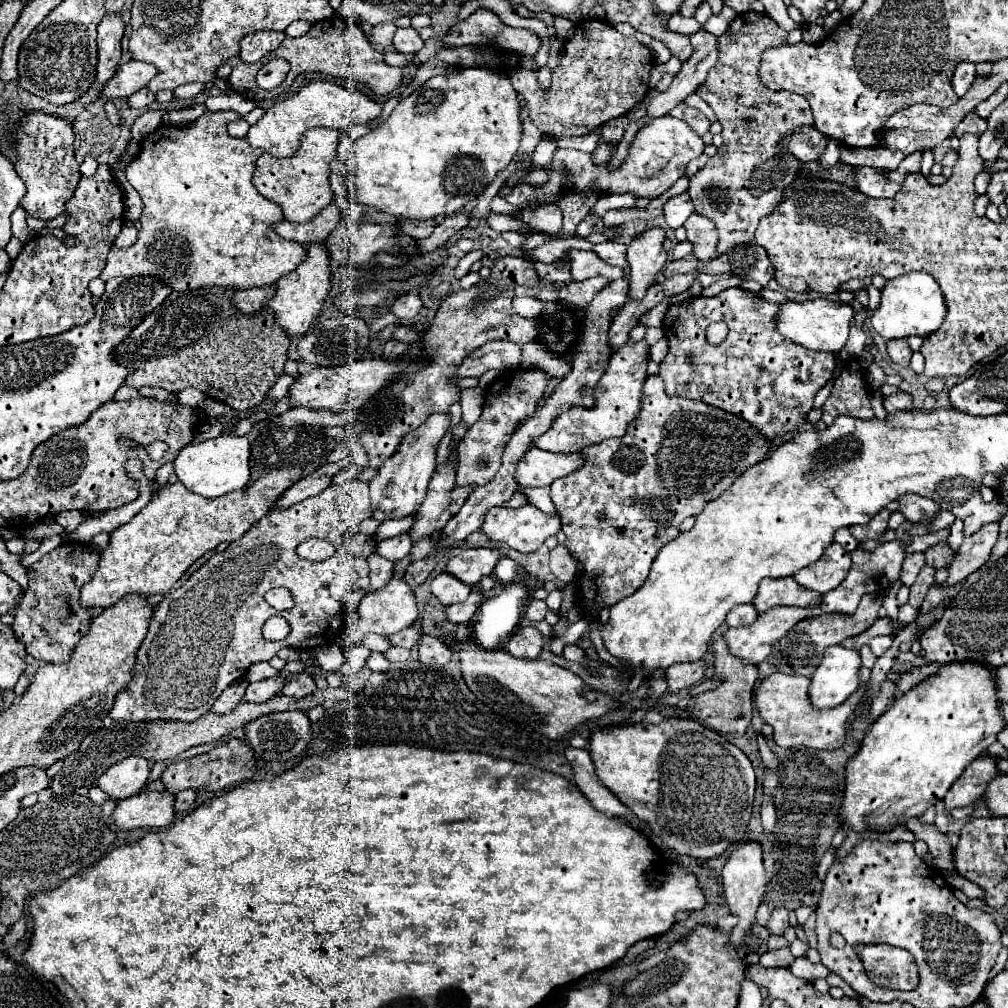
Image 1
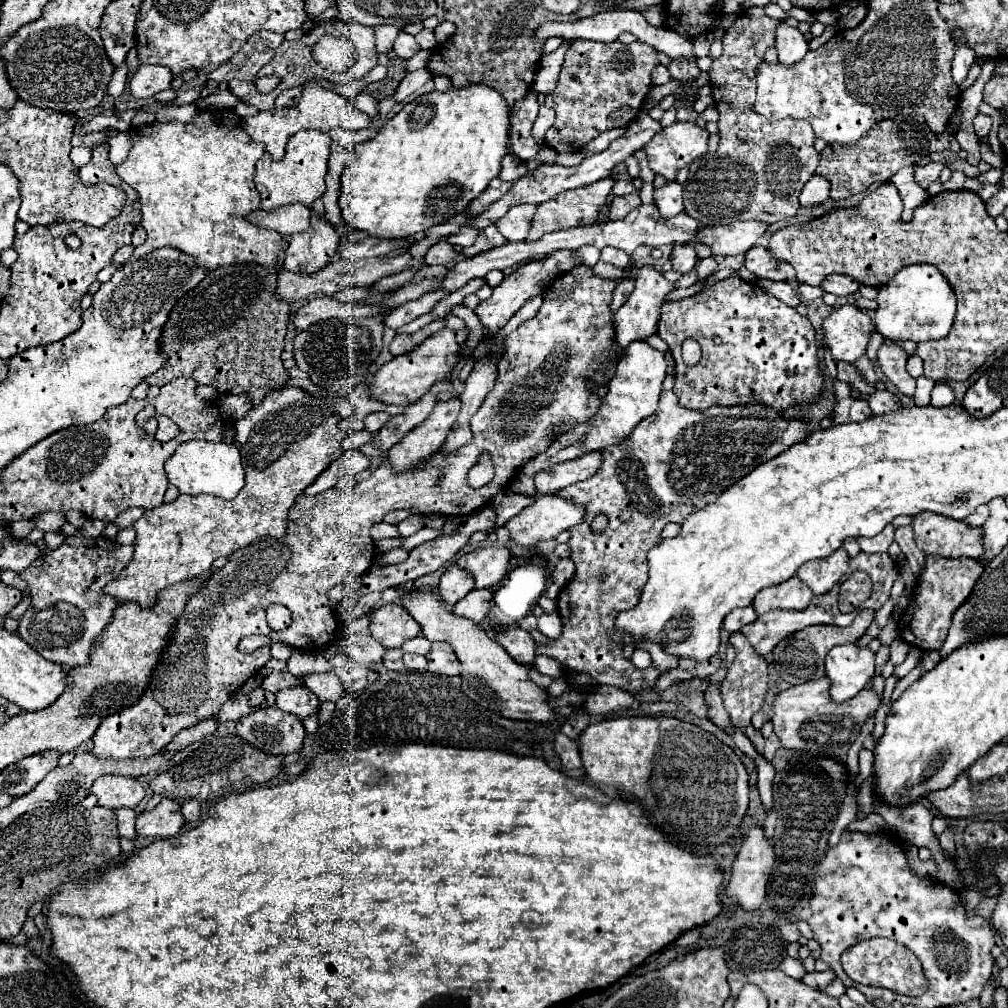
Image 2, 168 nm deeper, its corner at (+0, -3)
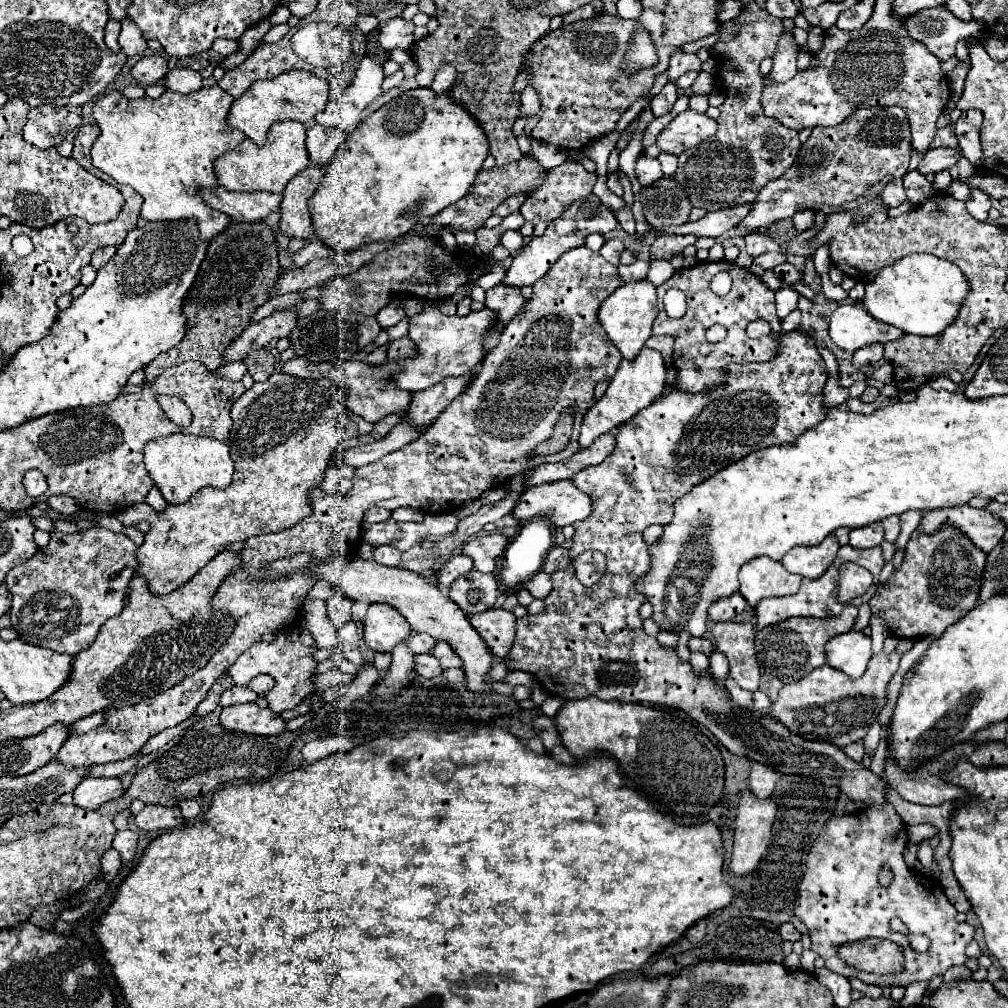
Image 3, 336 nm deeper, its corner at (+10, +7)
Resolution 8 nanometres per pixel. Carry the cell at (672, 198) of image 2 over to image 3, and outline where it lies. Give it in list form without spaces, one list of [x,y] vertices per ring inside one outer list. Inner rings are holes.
[[[642,156],[636,160],[636,178],[644,188],[654,186],[660,178],[664,178],[664,172],[660,170],[660,162],[648,156]]]

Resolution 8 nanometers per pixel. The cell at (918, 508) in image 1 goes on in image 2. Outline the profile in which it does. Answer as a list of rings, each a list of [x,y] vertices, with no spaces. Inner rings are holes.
[[[922,512],[914,516],[912,528],[918,548],[926,554],[938,554],[946,558],[982,558],[984,554],[982,528],[972,528],[966,522]]]

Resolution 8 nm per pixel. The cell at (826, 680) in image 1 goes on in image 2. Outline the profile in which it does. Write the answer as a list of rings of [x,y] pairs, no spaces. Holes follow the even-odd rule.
[[[838,644],[826,656],[826,676],[832,680],[830,696],[834,702],[854,698],[874,676],[874,652],[866,646]]]

